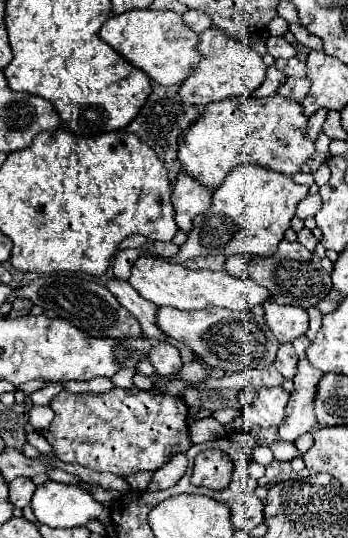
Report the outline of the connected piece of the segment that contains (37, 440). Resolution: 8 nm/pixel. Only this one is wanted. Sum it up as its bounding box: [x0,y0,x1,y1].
[27,432,53,454]

